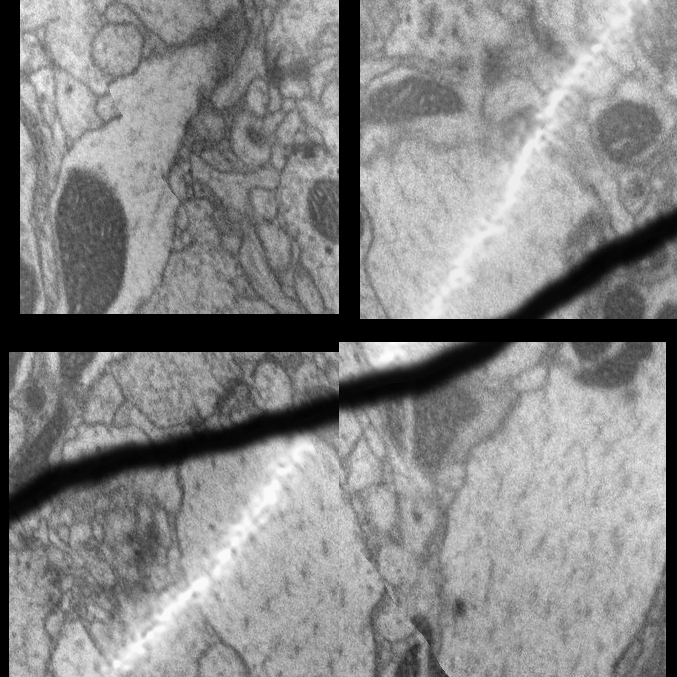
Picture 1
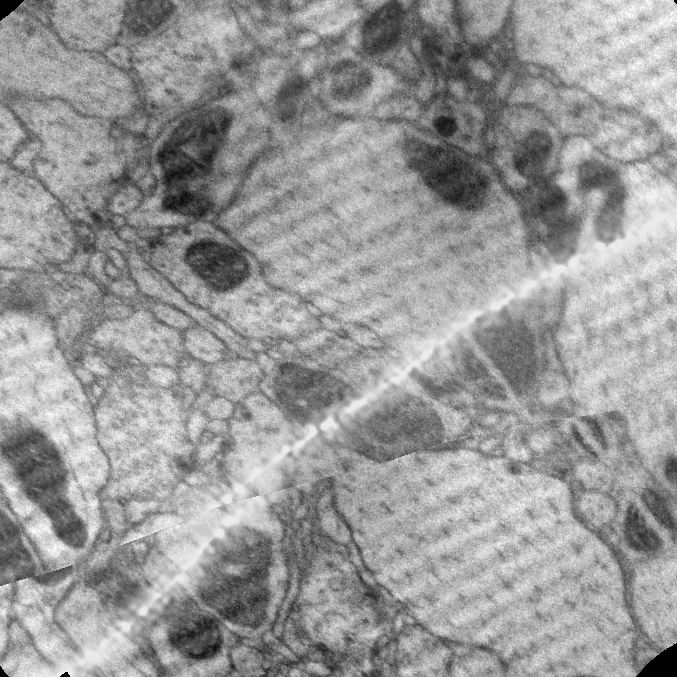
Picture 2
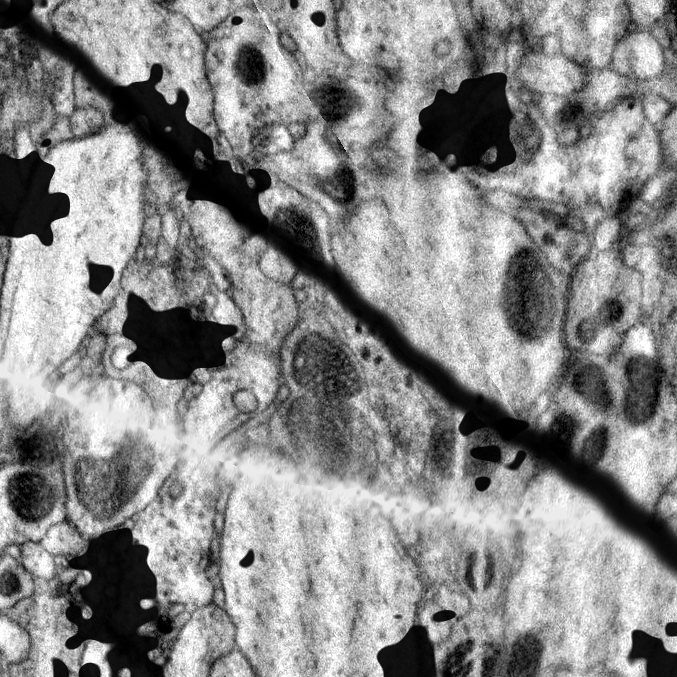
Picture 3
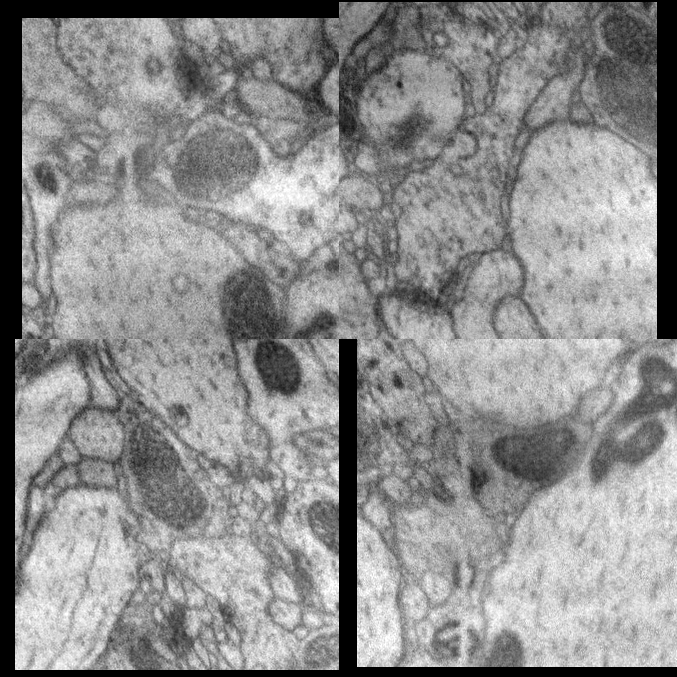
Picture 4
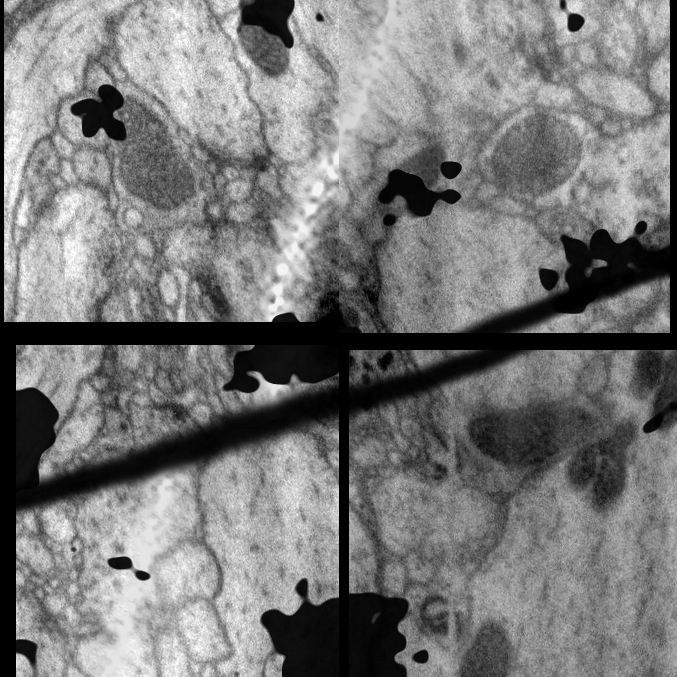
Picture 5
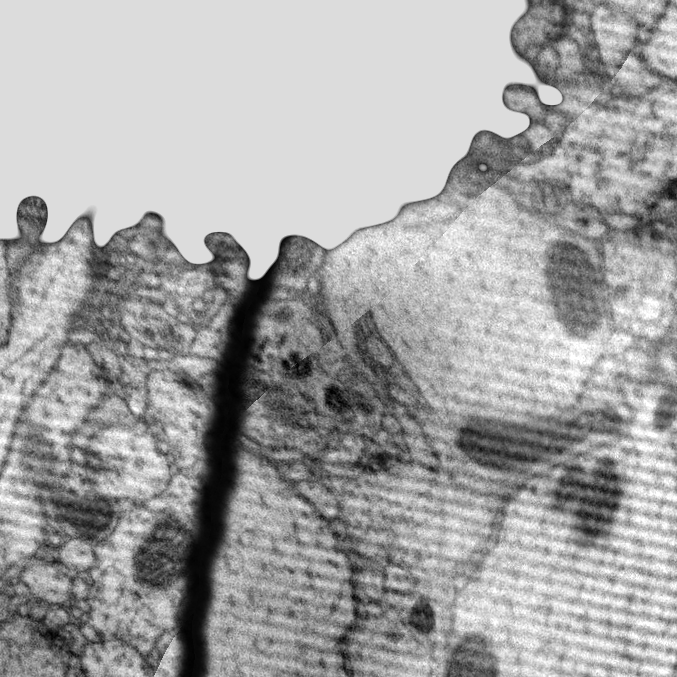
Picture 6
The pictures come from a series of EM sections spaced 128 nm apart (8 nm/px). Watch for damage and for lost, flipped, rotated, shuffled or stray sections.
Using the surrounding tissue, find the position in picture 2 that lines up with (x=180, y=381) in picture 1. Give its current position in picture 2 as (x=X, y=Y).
(x=160, y=454)

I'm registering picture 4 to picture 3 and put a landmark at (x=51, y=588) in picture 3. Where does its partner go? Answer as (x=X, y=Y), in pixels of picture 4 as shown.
(x=343, y=239)

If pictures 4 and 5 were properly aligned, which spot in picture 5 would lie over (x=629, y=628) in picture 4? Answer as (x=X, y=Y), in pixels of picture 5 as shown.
(x=621, y=623)

